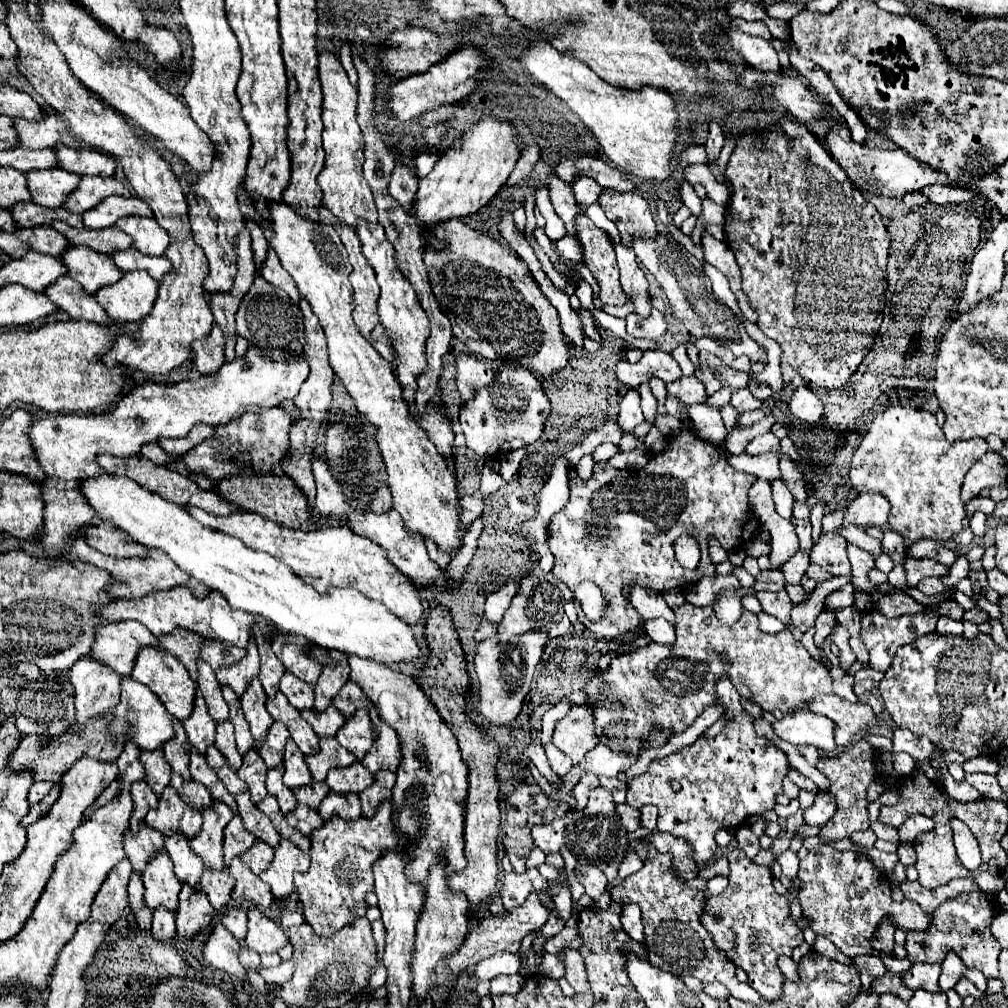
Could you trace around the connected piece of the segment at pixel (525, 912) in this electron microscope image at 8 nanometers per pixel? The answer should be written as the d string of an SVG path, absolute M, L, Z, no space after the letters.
M530 895L522 907L516 907L514 911L510 911L506 915L490 915L486 919L474 919L468 927L468 935L466 935L464 943L460 945L460 949L454 951L452 955L444 957L444 961L440 961L440 967L436 969L438 987L442 987L452 977L458 977L466 967L474 967L480 959L494 955L496 951L518 953L522 939L532 931L540 931L546 921L548 921L548 911L540 905L538 895Z

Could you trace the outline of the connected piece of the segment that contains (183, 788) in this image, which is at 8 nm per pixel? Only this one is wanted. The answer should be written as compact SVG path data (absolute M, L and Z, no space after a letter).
M172 775L170 787L178 791L180 799L184 799L184 803L188 803L190 807L196 807L196 811L204 811L204 807L212 807L212 797L208 795L208 789L198 783L198 781L184 781L178 775Z

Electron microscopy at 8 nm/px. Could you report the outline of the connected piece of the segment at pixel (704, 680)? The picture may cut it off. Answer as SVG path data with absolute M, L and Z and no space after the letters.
M684 603L673 611L676 641L672 645L650 643L630 655L612 659L608 671L588 667L582 669L582 675L576 675L590 703L600 709L600 725L596 725L598 739L614 751L636 753L650 735L652 723L670 729L674 735L684 731L708 705L716 703L714 683L724 675L730 677L740 695L756 701L764 711L780 709L788 713L788 709L800 709L812 697L826 693L858 701L852 691L852 675L832 679L828 669L808 655L790 629L766 635L758 629L758 619L750 611L744 611L730 627L718 621L712 607Z

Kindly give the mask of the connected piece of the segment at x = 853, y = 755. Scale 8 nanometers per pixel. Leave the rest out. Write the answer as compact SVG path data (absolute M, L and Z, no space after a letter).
M860 739L852 745L848 745L840 755L836 757L822 757L816 765L816 769L830 779L830 787L826 793L830 793L836 799L836 813L832 819L820 827L820 839L822 841L838 841L850 837L854 831L864 831L870 827L868 817L868 787L874 781L882 781L886 777L886 771L880 761L880 751L874 749L866 739Z

